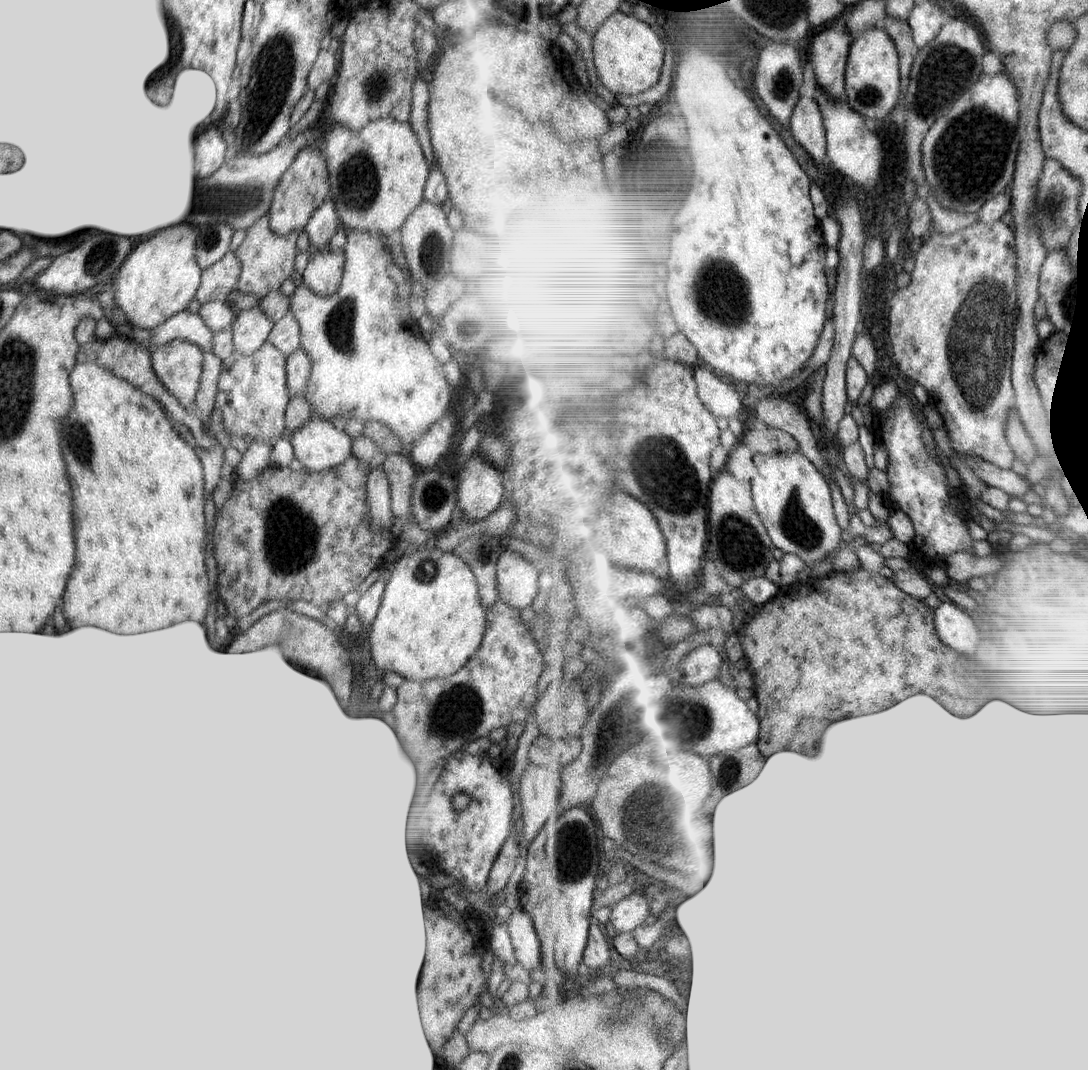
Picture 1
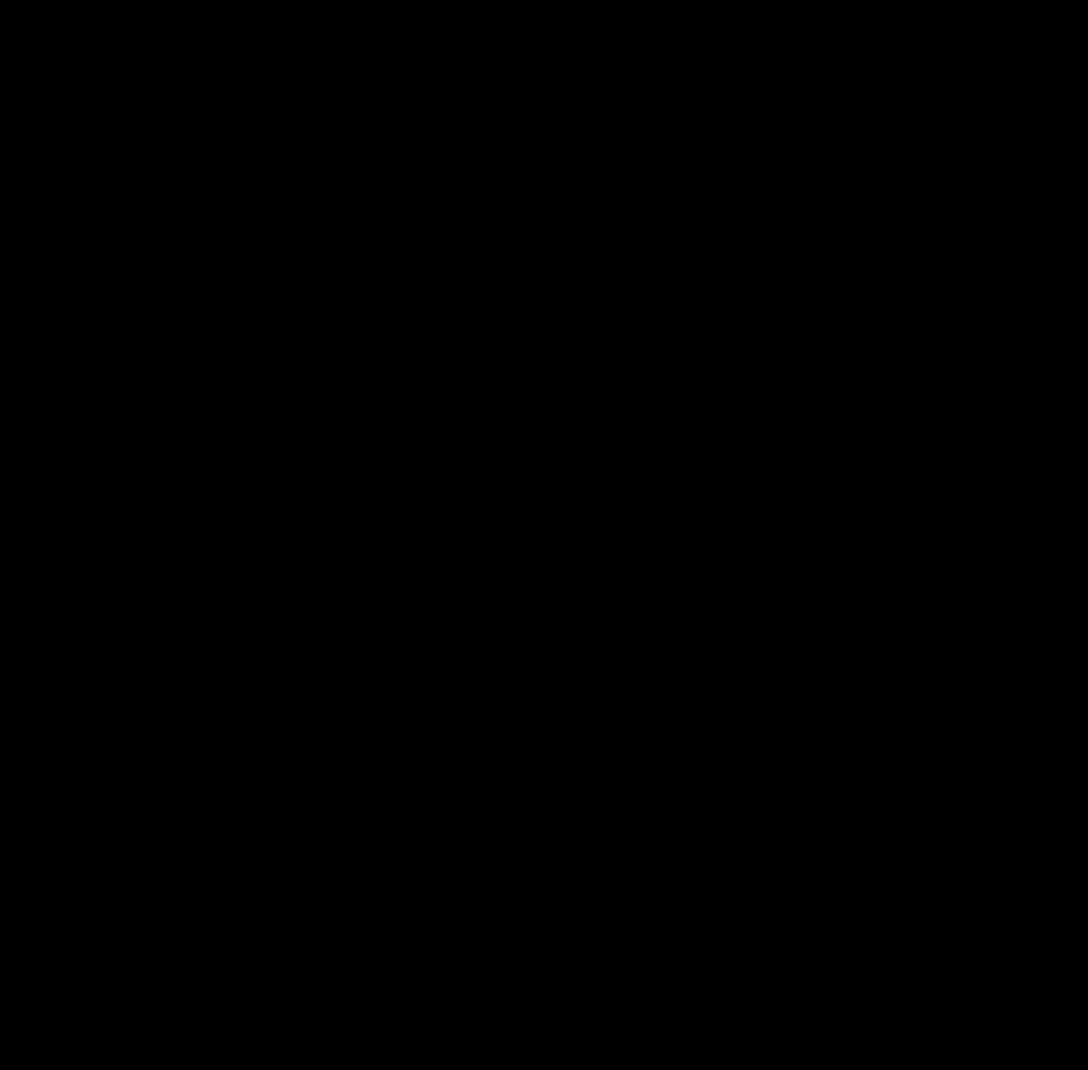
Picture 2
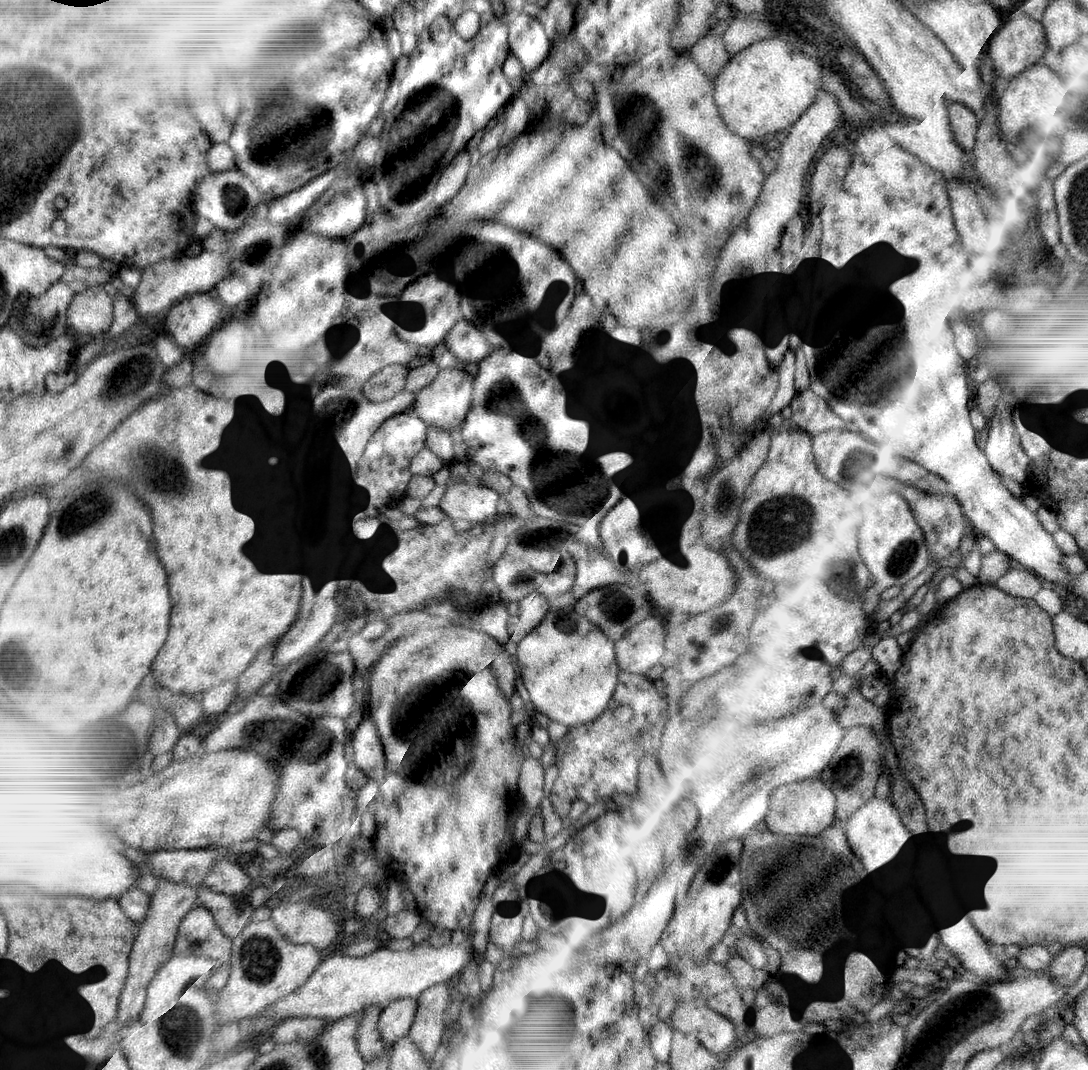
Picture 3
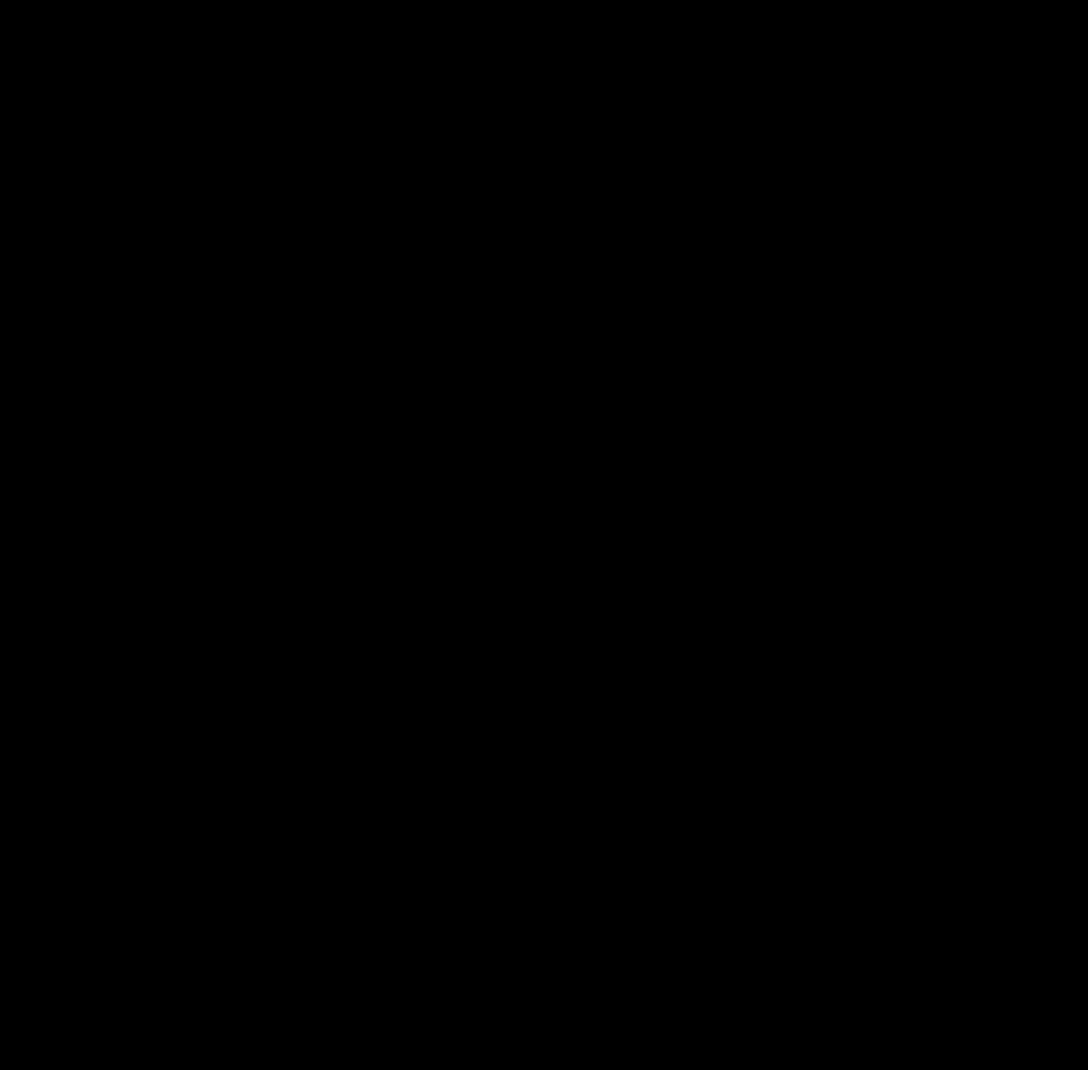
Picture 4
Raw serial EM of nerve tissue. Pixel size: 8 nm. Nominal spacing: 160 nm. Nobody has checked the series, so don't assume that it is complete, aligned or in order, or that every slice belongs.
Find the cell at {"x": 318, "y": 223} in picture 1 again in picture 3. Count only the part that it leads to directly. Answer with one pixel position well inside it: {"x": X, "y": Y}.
{"x": 464, "y": 342}

